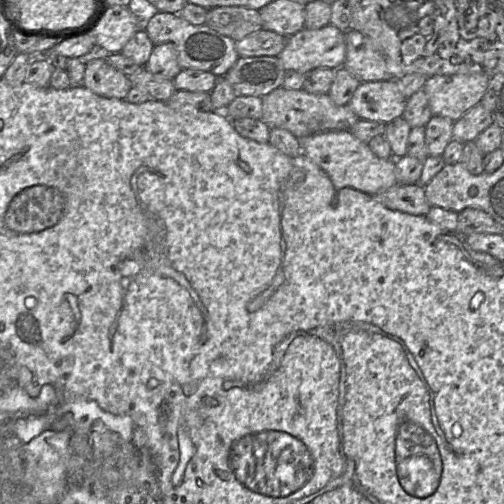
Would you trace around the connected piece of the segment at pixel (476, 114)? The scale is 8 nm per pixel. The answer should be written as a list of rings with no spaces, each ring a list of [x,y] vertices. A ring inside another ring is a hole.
[[[478,103],[454,122],[453,139],[463,144],[474,141],[480,133],[493,123],[491,114],[482,104]]]

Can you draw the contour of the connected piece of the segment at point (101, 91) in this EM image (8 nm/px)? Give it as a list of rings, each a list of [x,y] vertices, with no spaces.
[[[99,55],[87,60],[82,85],[100,96],[117,99],[125,99],[132,88],[129,77]]]

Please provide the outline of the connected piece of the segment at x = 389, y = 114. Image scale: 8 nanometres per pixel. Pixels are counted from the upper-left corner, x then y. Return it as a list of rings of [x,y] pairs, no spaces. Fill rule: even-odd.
[[[391,79],[361,83],[347,105],[359,119],[387,124],[402,117],[406,101],[398,81]]]

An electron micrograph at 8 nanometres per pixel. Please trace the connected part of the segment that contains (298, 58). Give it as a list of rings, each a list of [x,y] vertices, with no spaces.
[[[328,24],[319,29],[303,28],[287,39],[284,49],[277,55],[286,71],[294,70],[306,74],[317,68],[338,69],[346,57],[345,32],[332,24]]]

